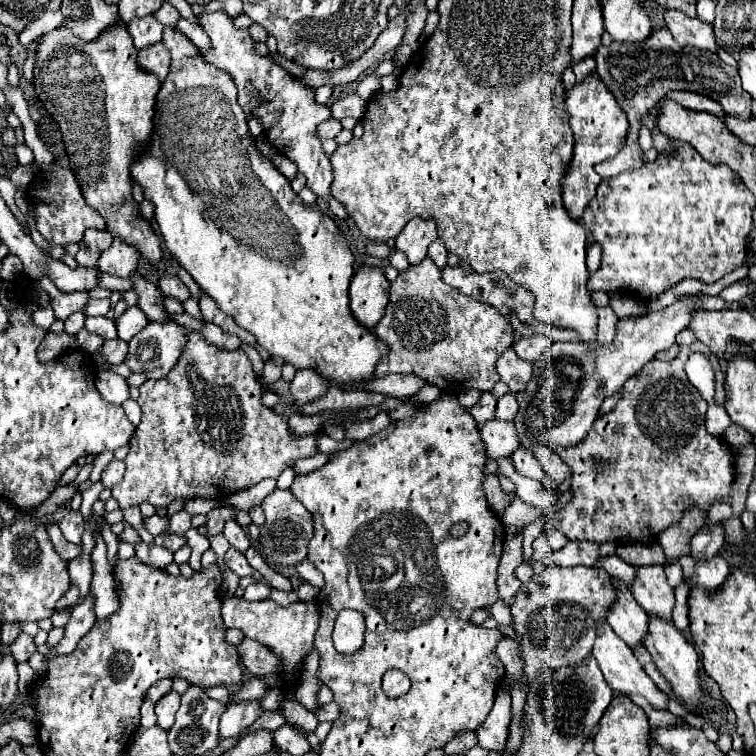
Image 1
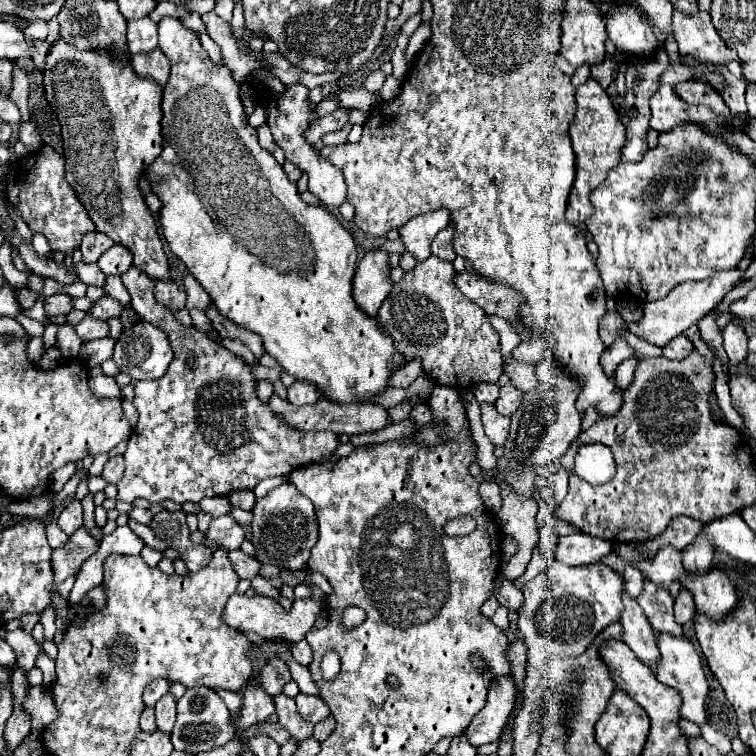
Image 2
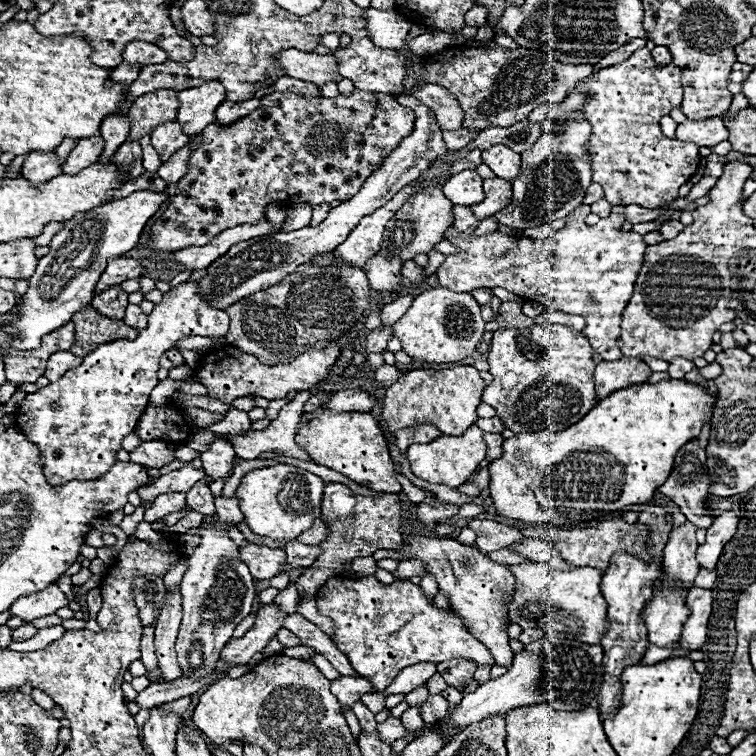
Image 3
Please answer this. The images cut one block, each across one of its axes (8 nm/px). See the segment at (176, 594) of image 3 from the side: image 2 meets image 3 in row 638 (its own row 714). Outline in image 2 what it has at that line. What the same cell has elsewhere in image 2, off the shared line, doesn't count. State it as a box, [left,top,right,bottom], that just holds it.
[156,694,176,734]

